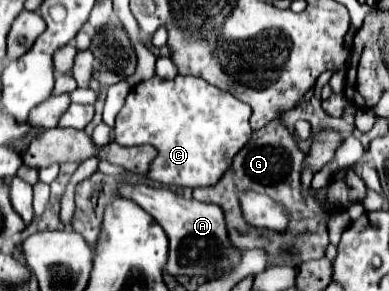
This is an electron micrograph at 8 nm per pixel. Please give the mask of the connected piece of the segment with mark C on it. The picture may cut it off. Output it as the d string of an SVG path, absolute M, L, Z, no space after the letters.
M191 75L171 81L151 77L131 89L115 121L115 141L126 147L153 145L157 157L147 177L163 185L211 187L231 167L233 157L251 137L251 107L231 93Z

